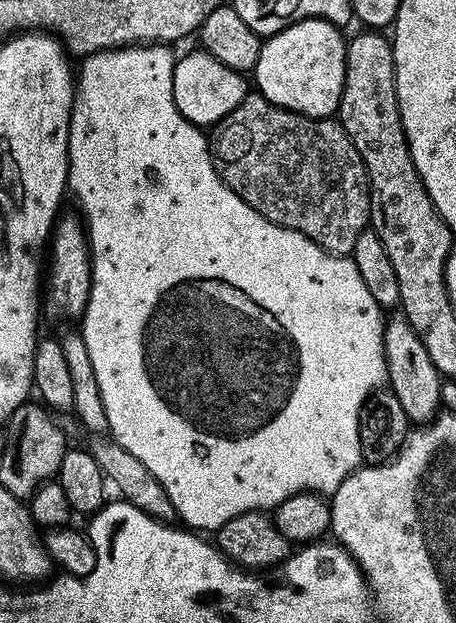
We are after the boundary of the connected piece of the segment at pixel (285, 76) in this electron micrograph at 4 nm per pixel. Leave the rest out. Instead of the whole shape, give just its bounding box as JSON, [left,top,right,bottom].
[254,17,346,119]

